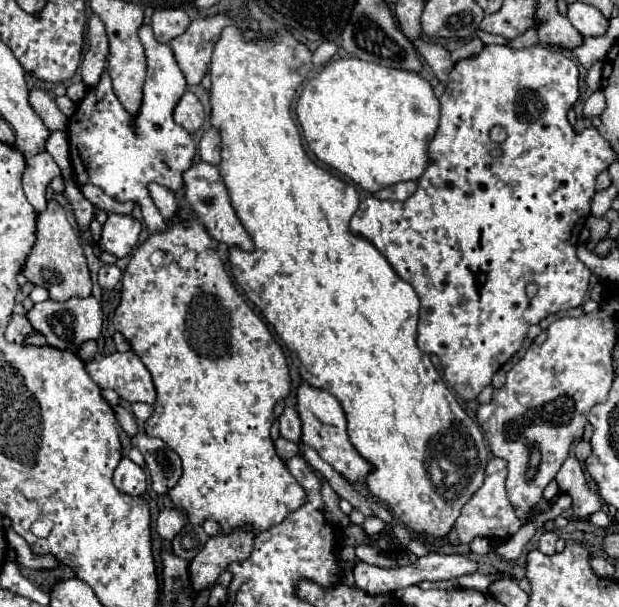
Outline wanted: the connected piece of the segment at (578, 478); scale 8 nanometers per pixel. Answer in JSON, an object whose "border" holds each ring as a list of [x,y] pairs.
{"border":[[[569,455],[563,467],[559,469],[557,477],[559,495],[569,495],[573,499],[573,519],[587,521],[593,513],[601,511],[603,503],[601,497],[587,485],[587,477],[583,471],[583,465],[575,459],[575,455]]]}

